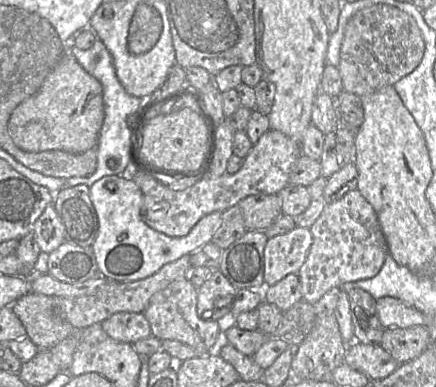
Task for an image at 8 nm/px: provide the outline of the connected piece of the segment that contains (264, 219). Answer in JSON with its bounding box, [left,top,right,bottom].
[239,194,281,231]

